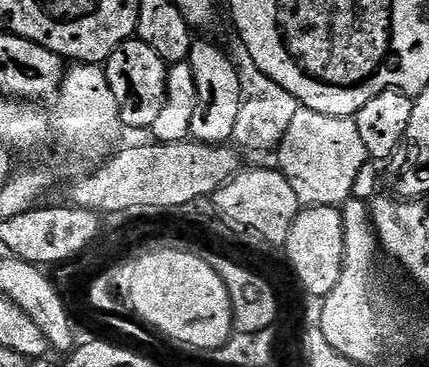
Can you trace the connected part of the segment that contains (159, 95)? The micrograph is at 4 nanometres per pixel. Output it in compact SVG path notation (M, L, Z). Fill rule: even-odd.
M132 39L121 43L109 55L105 62L105 72L109 79L109 87L117 98L117 111L120 122L131 129L150 130L151 124L157 120L161 107L165 107L167 98L168 64L149 47L149 43Z

